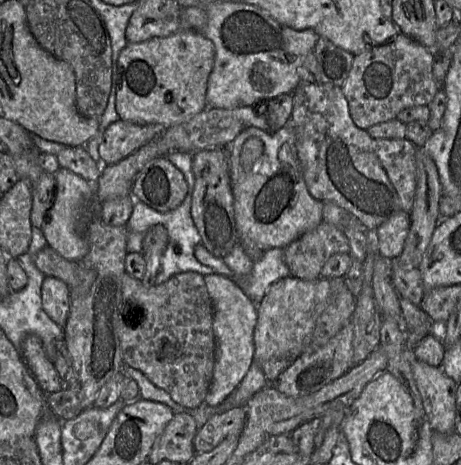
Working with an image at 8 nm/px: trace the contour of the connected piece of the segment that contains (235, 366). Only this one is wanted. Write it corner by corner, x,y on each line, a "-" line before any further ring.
213,273
204,276
214,308
213,333
216,340
216,359
213,379
204,403
216,406
237,388
254,361
254,328
257,322
257,304
231,278

